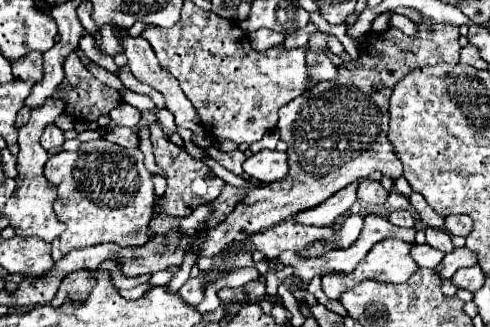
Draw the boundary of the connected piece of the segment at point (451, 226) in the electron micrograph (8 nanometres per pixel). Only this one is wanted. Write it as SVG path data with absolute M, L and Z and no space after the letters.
M450 215L444 219L444 229L450 235L468 235L472 231L472 221L468 215Z

